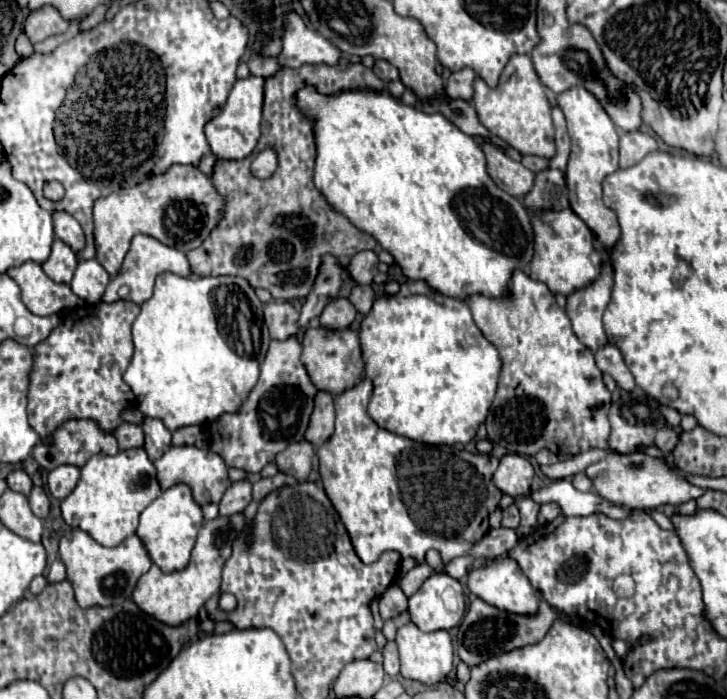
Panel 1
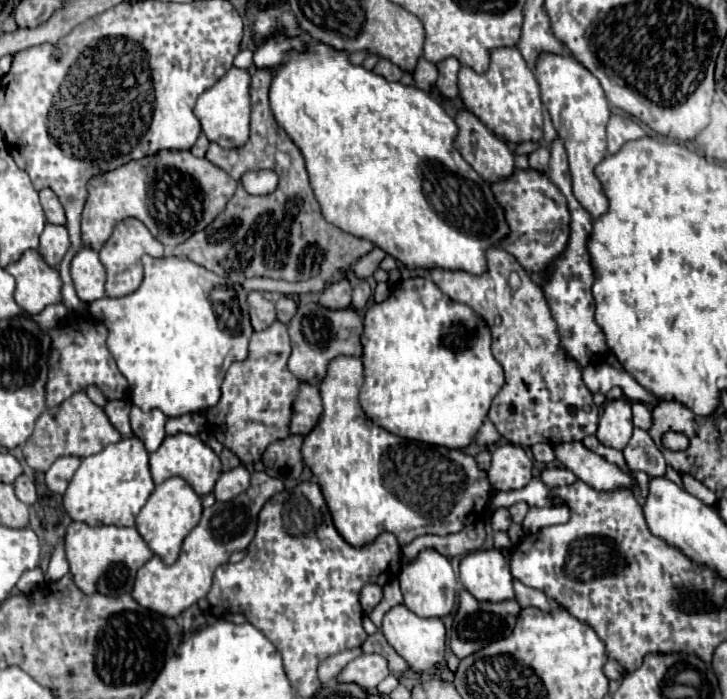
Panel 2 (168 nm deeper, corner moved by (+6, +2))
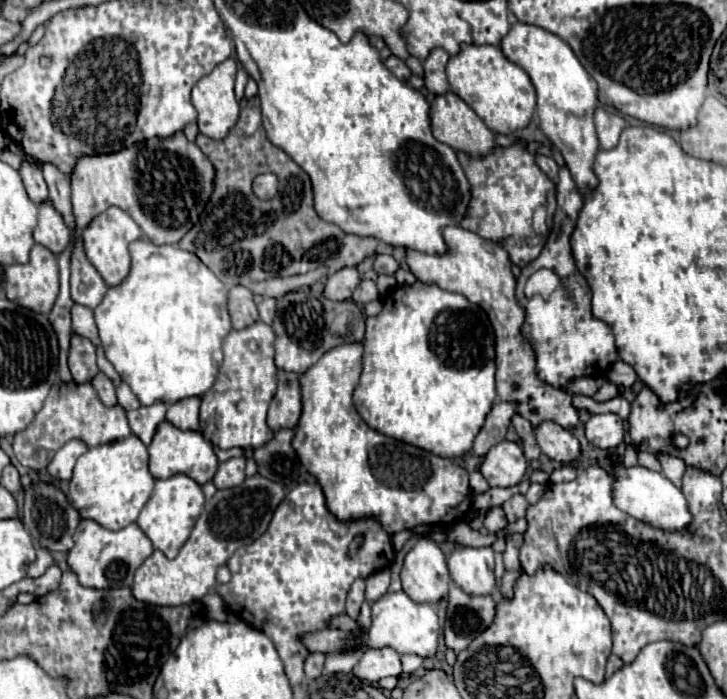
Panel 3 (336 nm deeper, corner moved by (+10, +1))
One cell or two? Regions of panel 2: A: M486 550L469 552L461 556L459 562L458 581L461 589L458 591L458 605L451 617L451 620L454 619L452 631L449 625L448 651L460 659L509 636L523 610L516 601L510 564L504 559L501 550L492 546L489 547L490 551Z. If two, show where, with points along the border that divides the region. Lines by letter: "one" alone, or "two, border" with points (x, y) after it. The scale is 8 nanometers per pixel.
A: two, border (461, 589), (467, 590), (477, 599), (483, 601), (515, 600)

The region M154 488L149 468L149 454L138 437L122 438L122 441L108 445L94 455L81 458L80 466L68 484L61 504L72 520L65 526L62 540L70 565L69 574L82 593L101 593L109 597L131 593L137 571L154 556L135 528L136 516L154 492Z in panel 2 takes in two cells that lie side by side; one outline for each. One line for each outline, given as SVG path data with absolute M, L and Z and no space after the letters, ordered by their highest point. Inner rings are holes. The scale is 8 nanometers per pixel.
M138 437L122 438L94 455L81 458L80 466L63 494L62 506L74 522L90 527L135 527L136 516L154 492L149 454Z
M71 521L64 528L62 542L70 565L69 574L76 587L86 595L101 593L119 597L131 593L137 571L154 556L135 527L90 527L86 523Z

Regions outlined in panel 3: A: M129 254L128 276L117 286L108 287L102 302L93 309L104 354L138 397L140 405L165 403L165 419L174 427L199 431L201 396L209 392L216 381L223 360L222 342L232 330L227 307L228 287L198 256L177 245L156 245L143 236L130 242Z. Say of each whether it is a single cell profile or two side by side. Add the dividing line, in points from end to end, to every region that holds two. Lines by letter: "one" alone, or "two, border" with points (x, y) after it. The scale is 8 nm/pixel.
A: two, border (200, 396), (191, 395), (188, 398), (178, 399), (167, 405)

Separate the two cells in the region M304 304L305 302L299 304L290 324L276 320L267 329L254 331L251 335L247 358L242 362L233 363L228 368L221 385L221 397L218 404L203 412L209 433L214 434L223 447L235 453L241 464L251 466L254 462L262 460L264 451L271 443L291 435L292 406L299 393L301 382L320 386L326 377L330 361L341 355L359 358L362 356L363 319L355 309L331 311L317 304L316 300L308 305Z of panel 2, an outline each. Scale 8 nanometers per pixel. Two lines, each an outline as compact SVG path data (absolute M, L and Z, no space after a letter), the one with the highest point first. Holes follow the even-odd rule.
M316 300L304 304L305 302L299 304L290 324L287 324L292 347L288 367L299 381L320 386L326 377L330 361L341 355L361 358L363 319L352 308L331 311L317 304Z
M280 320L274 321L267 329L254 331L247 358L228 368L218 404L203 412L209 433L214 434L223 447L235 453L241 464L251 466L262 460L271 443L291 435L292 406L301 383L288 367L291 351L287 324Z

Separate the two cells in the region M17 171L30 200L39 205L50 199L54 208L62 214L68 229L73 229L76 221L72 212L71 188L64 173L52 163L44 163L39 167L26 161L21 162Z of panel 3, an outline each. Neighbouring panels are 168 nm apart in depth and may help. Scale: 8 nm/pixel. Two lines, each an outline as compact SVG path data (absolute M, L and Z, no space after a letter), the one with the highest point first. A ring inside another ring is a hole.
M22 161L17 171L22 178L27 195L32 202L39 205L44 202L44 200L48 199L48 188L46 181L44 181L41 167L37 166L37 164Z
M44 163L41 166L46 181L50 199L54 208L60 212L68 225L68 229L75 227L76 221L72 212L71 188L69 179L52 163Z

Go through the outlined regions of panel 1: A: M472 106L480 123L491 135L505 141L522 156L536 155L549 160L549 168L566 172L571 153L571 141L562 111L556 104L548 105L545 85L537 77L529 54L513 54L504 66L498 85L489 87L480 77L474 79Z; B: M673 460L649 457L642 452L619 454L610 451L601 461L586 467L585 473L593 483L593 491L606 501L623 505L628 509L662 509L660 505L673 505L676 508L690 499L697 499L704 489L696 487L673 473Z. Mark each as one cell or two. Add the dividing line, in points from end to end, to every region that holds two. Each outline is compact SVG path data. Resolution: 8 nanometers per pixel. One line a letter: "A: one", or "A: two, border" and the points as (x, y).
A: two, border (552, 105), (550, 113), (554, 130), (555, 151), (548, 159)
B: one

